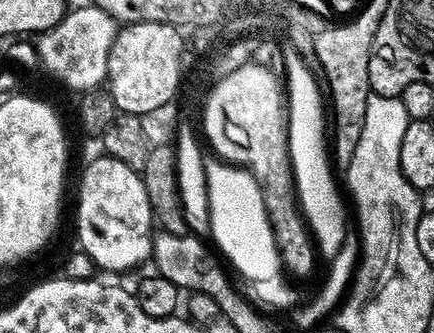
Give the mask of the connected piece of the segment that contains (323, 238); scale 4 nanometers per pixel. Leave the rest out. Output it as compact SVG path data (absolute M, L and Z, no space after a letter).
M290 48L285 52L287 143L291 153L291 166L295 169L295 192L299 195L299 209L303 211L303 218L307 221L307 229L311 231L311 237L315 239L318 253L322 257L324 254L324 259L329 260L337 256L349 232L349 226L347 226L349 214L348 211L347 214L343 211L344 195L341 190L339 195L339 190L335 187L335 178L331 175L333 162L329 157L329 122L328 119L327 122L323 119L325 94L321 89L316 71L314 69L311 71L307 67L306 60L296 50Z

